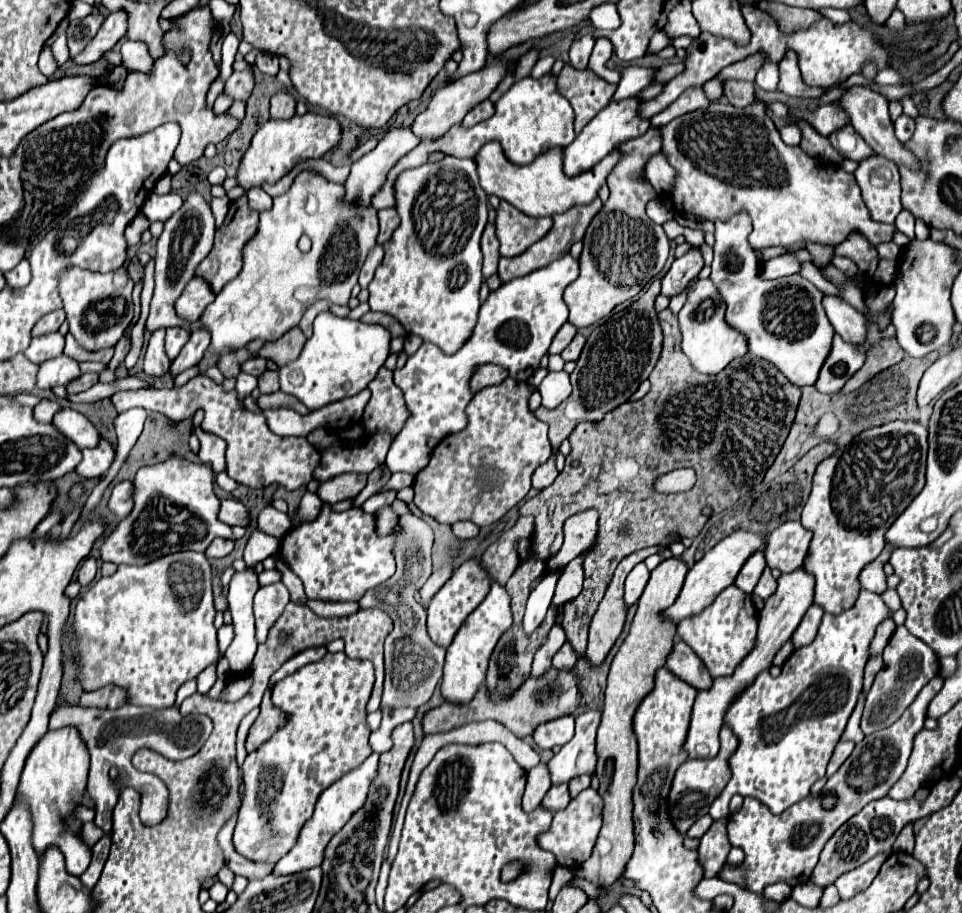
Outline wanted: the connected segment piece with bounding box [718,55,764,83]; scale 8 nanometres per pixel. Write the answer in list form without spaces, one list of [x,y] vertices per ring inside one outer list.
[[[760,55],[748,57],[748,59],[744,59],[744,61],[740,61],[740,63],[734,63],[734,67],[724,69],[718,77],[724,77],[724,79],[740,79],[740,81],[754,83],[756,71],[764,65],[762,59],[764,59],[764,57],[760,57]]]

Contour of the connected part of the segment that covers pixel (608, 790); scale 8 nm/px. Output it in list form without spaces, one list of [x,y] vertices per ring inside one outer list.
[[[676,557],[662,561],[652,571],[650,581],[638,601],[630,633],[620,645],[610,667],[606,685],[606,705],[602,711],[602,723],[598,727],[598,765],[596,765],[596,775],[600,779],[598,793],[604,799],[604,825],[600,829],[592,857],[576,869],[576,875],[582,875],[584,879],[592,881],[598,887],[608,887],[622,875],[626,859],[630,859],[634,849],[632,787],[636,783],[638,771],[638,745],[632,729],[632,717],[634,711],[638,709],[638,703],[642,703],[646,693],[652,691],[654,675],[660,667],[666,665],[666,659],[672,651],[676,639],[676,623],[672,619],[666,619],[662,613],[676,601],[686,571],[688,571],[686,565]]]

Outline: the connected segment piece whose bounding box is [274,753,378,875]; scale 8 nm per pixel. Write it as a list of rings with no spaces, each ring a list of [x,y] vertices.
[[[372,753],[360,767],[356,767],[354,771],[346,773],[342,779],[338,779],[336,783],[332,783],[328,789],[322,791],[322,795],[318,797],[314,815],[304,823],[304,827],[300,829],[298,841],[296,845],[276,863],[274,873],[278,875],[290,875],[290,873],[298,873],[298,871],[306,871],[312,867],[318,867],[324,859],[324,849],[328,845],[328,841],[348,823],[348,819],[366,803],[368,791],[376,779],[376,771],[378,771],[378,755]]]

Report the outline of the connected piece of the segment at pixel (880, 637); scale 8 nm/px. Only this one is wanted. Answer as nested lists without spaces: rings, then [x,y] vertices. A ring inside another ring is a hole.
[[[892,617],[886,619],[886,621],[882,621],[882,623],[878,625],[876,635],[874,635],[874,639],[872,639],[872,645],[870,645],[870,655],[876,655],[876,653],[882,653],[882,651],[884,651],[884,647],[886,647],[886,643],[888,643],[888,639],[892,637],[894,629],[896,629],[896,625],[894,625]]]

